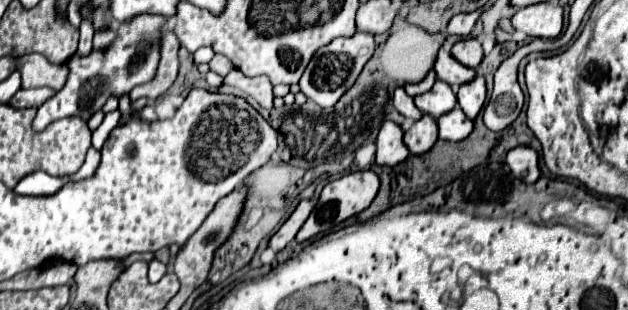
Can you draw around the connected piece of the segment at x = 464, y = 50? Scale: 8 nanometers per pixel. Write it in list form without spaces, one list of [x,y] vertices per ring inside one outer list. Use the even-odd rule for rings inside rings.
[[[464,38],[464,40],[458,40],[452,46],[452,56],[460,64],[476,68],[482,62],[482,46],[480,46],[480,42],[476,38]]]

